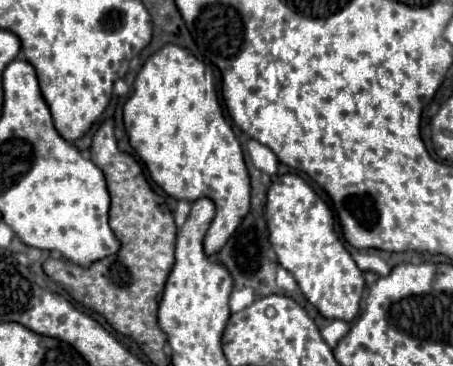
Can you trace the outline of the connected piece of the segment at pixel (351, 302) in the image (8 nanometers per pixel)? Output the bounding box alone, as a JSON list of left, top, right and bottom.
[266,173,364,323]

